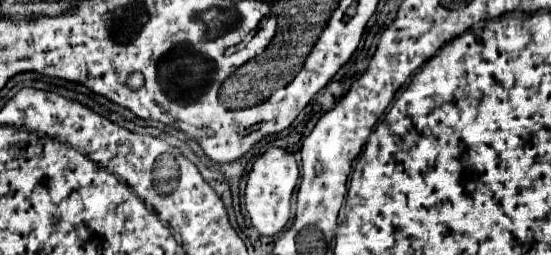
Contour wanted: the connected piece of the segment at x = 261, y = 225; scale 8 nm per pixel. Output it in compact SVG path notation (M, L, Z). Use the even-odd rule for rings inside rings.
M269 147L251 167L248 173L247 185L245 187L245 209L251 217L253 227L261 235L275 235L279 233L285 223L289 221L289 203L291 196L299 179L299 167L287 149L281 147Z

